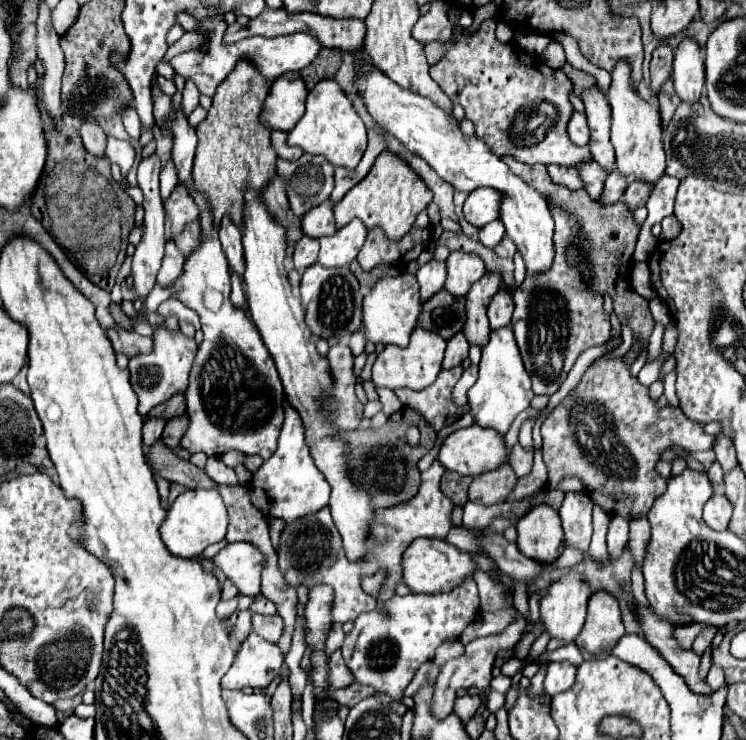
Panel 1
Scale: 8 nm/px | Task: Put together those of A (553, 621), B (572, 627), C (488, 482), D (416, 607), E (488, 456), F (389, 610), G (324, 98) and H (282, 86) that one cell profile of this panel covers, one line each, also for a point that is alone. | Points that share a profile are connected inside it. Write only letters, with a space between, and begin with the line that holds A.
A B
C
D F
E
G
H

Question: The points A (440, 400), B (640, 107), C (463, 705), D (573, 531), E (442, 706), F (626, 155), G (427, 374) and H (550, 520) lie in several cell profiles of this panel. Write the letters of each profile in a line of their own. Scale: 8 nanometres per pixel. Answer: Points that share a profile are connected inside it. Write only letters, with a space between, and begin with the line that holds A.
A
B F
C
D
E
G
H

